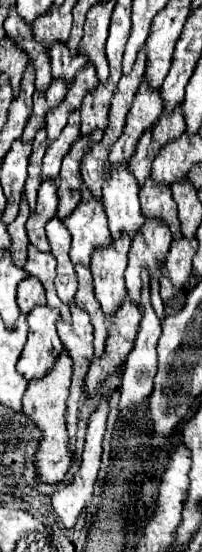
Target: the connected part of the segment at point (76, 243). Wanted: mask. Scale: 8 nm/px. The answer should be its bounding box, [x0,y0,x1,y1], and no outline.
[63,185,113,267]

